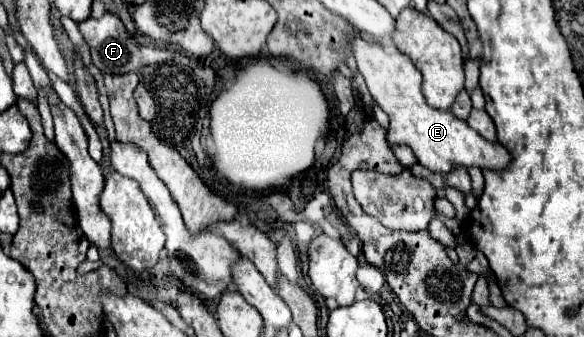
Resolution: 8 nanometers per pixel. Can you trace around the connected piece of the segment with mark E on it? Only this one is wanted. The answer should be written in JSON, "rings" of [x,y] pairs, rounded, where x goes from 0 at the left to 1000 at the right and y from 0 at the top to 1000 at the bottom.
{"rings":[[[611,110],[604,122],[604,151],[611,175],[611,205],[625,228],[632,276],[666,341],[666,430],[704,436],[717,490],[731,496],[738,513],[759,519],[783,496],[865,507],[875,490],[875,460],[858,424],[834,424],[824,401],[817,401],[817,389],[807,389],[796,359],[779,353],[779,341],[772,341],[769,329],[752,329],[731,312],[721,276],[721,217],[676,134],[628,128]]]}

